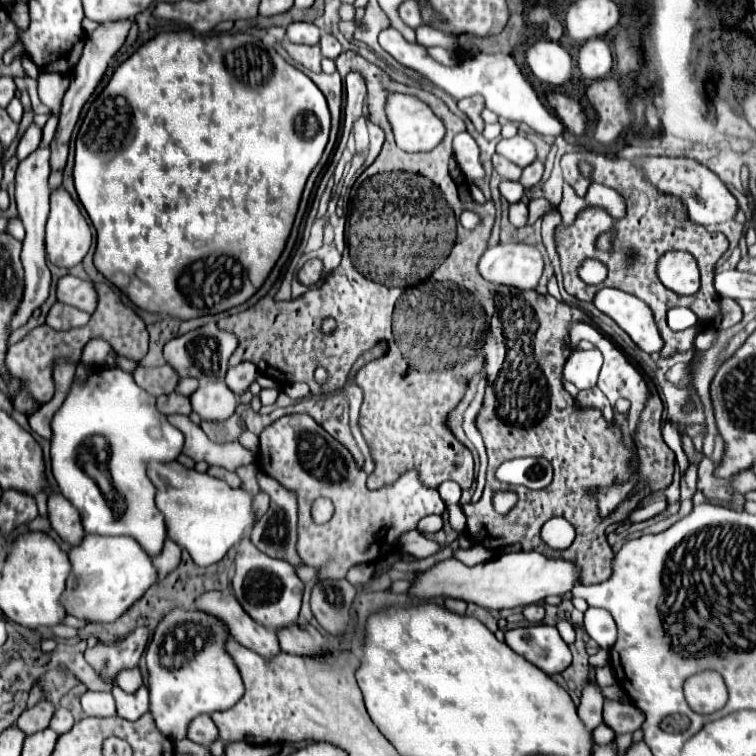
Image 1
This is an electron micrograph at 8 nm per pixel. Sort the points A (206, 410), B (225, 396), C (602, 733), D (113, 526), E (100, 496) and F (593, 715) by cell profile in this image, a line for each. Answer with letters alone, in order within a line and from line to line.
A B
C
D E
F

